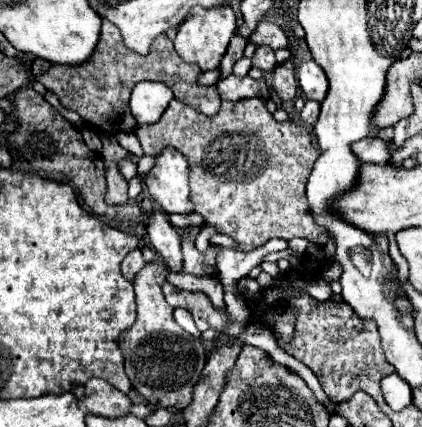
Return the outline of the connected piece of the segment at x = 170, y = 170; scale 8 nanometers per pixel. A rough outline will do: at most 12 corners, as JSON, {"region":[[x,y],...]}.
{"region":[[174,148],[156,156],[146,190],[166,214],[194,210],[188,162]]}

